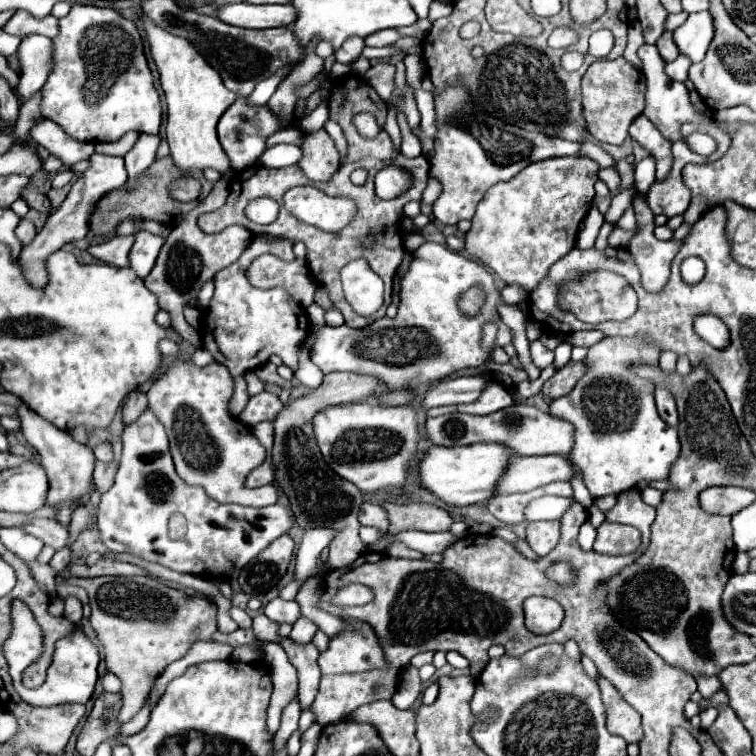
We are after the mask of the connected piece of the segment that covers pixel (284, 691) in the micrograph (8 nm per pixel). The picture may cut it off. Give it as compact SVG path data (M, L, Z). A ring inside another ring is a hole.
M268 643L264 651L264 661L268 663L274 681L274 693L268 707L268 731L276 733L280 727L282 709L298 695L298 673L296 667L292 667L292 663L288 661L286 651L278 643Z

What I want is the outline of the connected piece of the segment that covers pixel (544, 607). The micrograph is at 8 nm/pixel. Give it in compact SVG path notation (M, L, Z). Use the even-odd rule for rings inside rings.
M530 597L524 601L526 627L536 635L552 633L564 619L564 609L558 601L548 597Z

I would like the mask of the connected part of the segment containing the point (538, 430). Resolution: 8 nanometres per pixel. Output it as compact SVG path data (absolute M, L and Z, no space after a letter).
M512 405L492 415L476 417L476 415L440 415L426 423L428 435L436 445L472 445L482 441L496 441L510 447L516 455L550 455L550 453L570 453L574 447L574 425L552 417L550 413L542 413L536 407L528 405Z

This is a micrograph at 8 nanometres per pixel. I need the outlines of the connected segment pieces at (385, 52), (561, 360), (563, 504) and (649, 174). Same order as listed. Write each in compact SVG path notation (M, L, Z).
M386 46L382 48L371 48L365 47L360 55L360 57L367 58L369 60L373 59L389 59L393 56L402 56L402 51L396 49L394 46Z
M564 341L564 343L560 343L558 347L556 347L556 359L554 359L554 365L560 369L560 367L564 367L568 361L570 361L570 353L572 353L572 343L568 343L568 341Z
M540 497L528 503L524 509L524 519L526 523L530 521L546 521L546 519L560 519L562 513L570 507L574 499L566 497Z
M648 155L646 159L642 159L640 163L636 163L636 173L634 173L634 185L640 193L646 193L648 187L656 181L654 179L654 173L656 173L656 161L652 155Z

